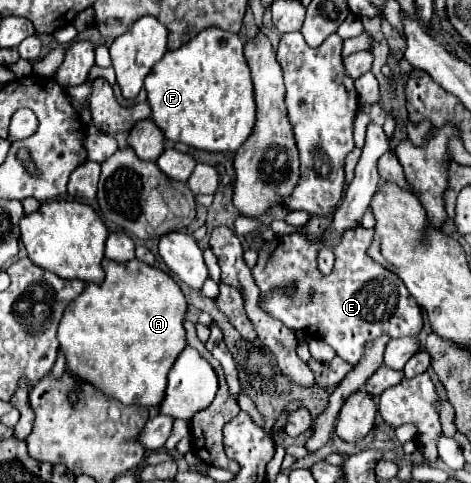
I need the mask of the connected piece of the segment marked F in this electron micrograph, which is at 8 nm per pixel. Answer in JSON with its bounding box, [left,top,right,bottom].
[145,28,253,152]

